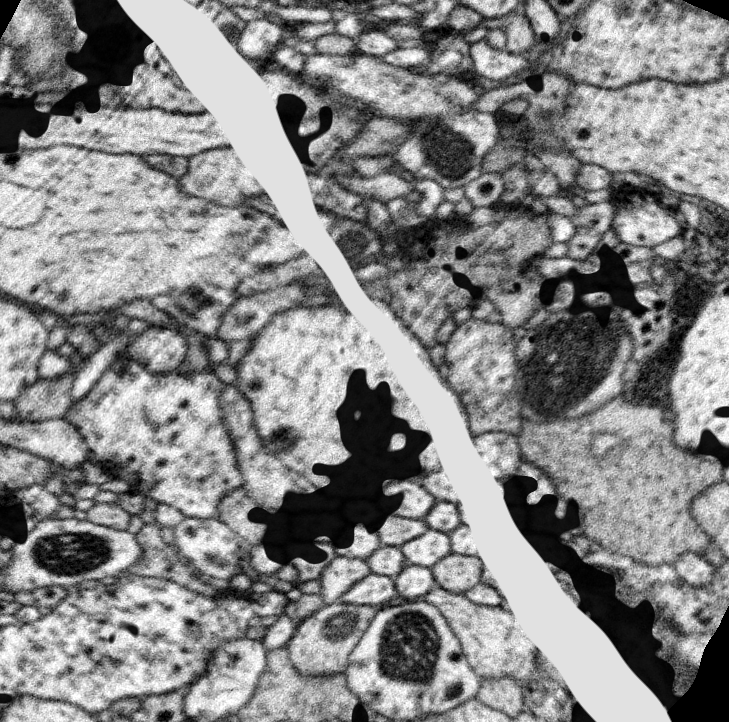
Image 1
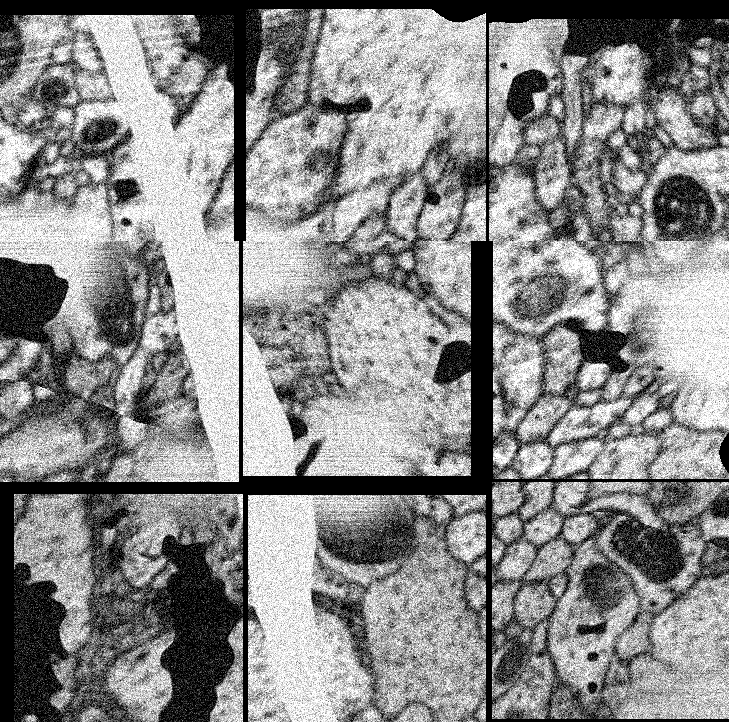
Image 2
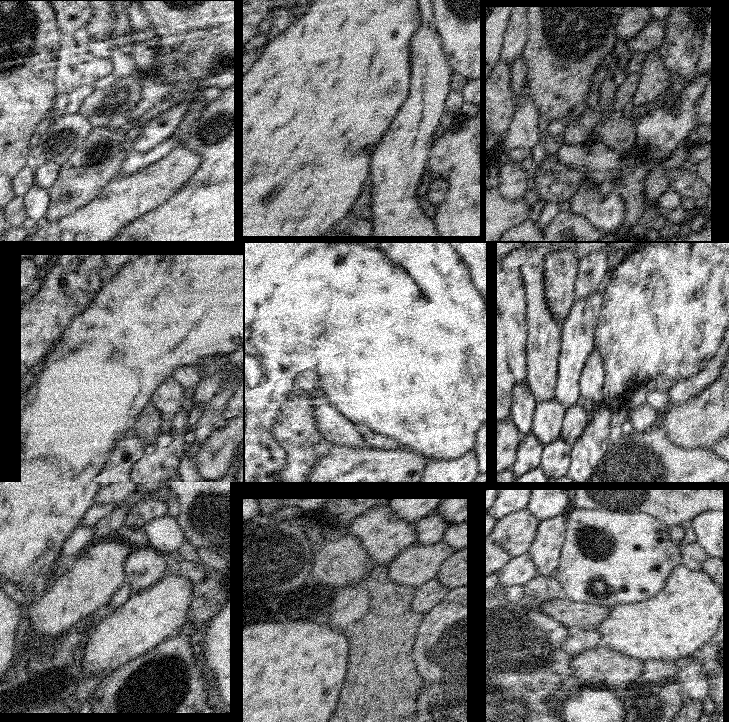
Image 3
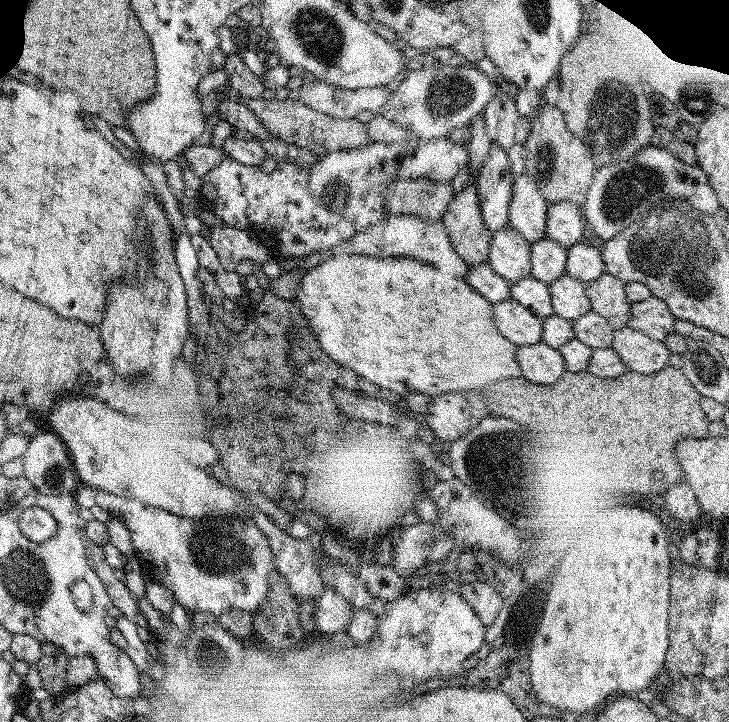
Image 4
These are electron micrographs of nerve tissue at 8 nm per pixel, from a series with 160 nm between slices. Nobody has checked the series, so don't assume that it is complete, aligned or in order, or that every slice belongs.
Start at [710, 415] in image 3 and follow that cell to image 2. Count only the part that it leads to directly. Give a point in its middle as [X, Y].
[696, 470]

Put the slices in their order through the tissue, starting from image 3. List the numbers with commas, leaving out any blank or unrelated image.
3, 1, 2, 4

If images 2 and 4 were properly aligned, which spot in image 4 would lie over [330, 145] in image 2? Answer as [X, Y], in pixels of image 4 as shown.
[143, 326]

